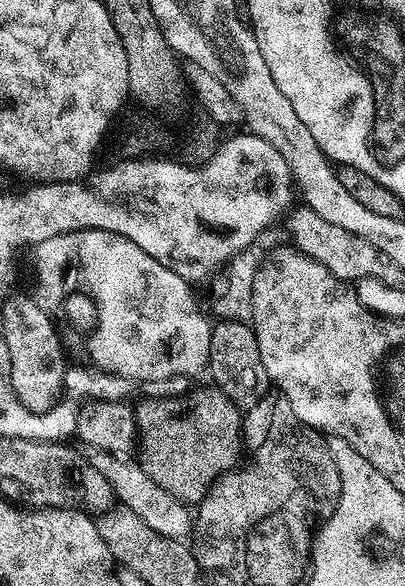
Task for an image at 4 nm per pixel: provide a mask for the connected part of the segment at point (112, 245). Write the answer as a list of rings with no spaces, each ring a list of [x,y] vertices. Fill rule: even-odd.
[[[84,228],[66,236],[47,238],[35,246],[33,264],[39,280],[45,284],[56,276],[64,293],[78,293],[88,297],[95,307],[95,319],[89,338],[89,356],[98,371],[111,372],[134,382],[157,382],[188,376],[196,378],[209,366],[211,350],[211,320],[197,310],[197,302],[189,293],[190,281],[179,278],[175,270],[167,270],[163,262],[155,262],[151,254],[139,250],[135,242],[98,228]]]

